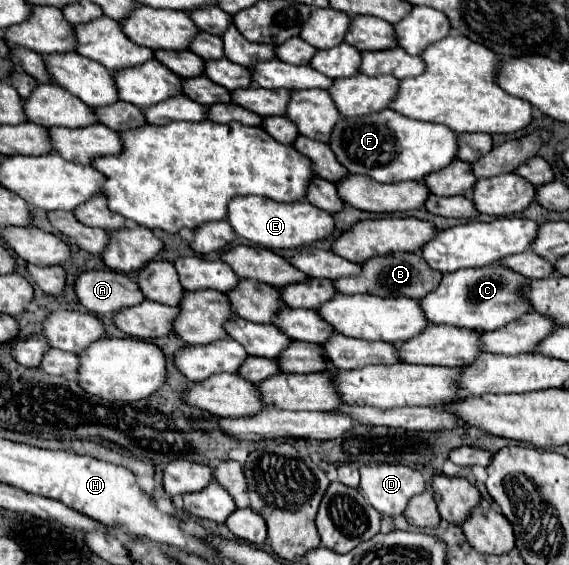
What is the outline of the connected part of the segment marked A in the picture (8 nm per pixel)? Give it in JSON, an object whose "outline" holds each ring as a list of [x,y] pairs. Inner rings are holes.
{"outline":[[[115,270],[83,272],[75,280],[75,296],[95,316],[111,316],[115,308],[127,308],[143,300],[137,282]]]}

